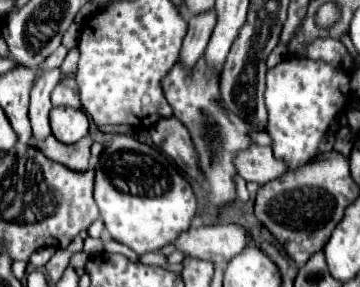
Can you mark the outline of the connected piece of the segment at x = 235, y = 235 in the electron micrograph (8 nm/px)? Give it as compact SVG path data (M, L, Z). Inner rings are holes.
M214 224L200 226L180 234L176 246L186 256L196 256L202 260L212 260L216 266L224 268L234 256L238 256L250 244L250 232L240 224Z

